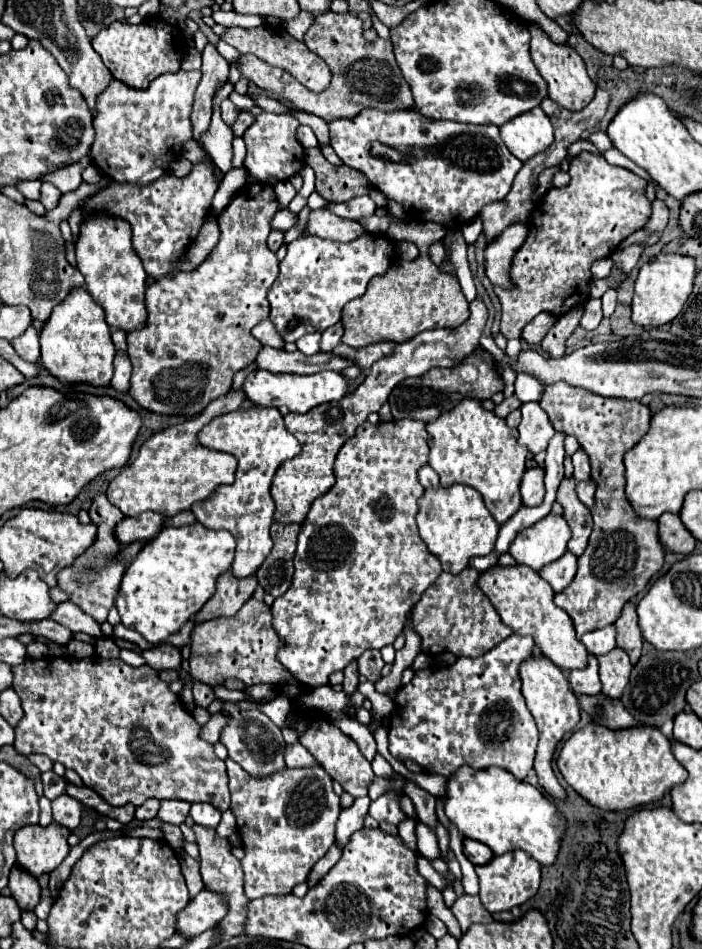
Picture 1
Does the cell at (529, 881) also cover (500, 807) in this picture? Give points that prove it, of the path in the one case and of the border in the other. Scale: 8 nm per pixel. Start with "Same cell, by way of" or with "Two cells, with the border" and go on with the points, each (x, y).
Two cells, with the border (474, 866), (483, 866), (493, 858), (494, 854), (504, 855), (517, 849), (526, 851), (542, 866)

